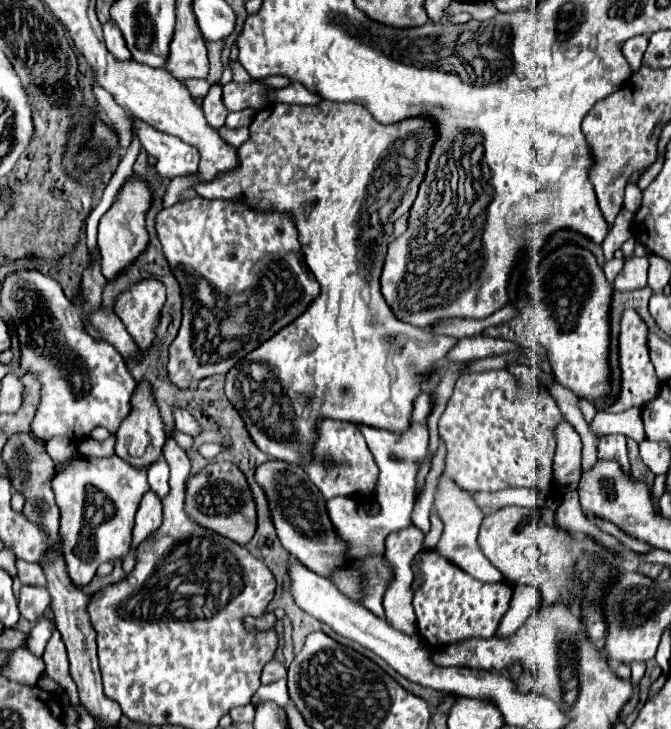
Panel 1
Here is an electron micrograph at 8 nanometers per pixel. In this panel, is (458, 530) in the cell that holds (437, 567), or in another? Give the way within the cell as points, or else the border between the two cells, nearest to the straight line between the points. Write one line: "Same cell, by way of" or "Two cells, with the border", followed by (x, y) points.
Two cells, with the border (434, 550), (438, 555), (455, 564), (457, 568), (467, 572), (475, 580), (491, 584), (507, 582)

